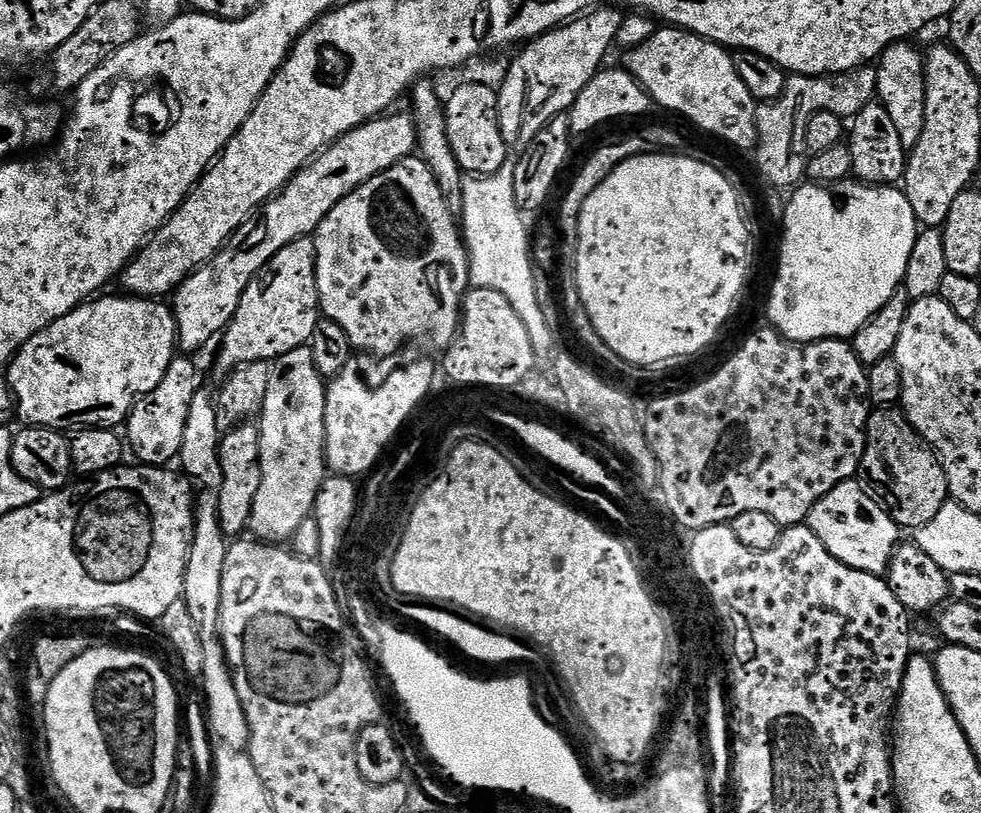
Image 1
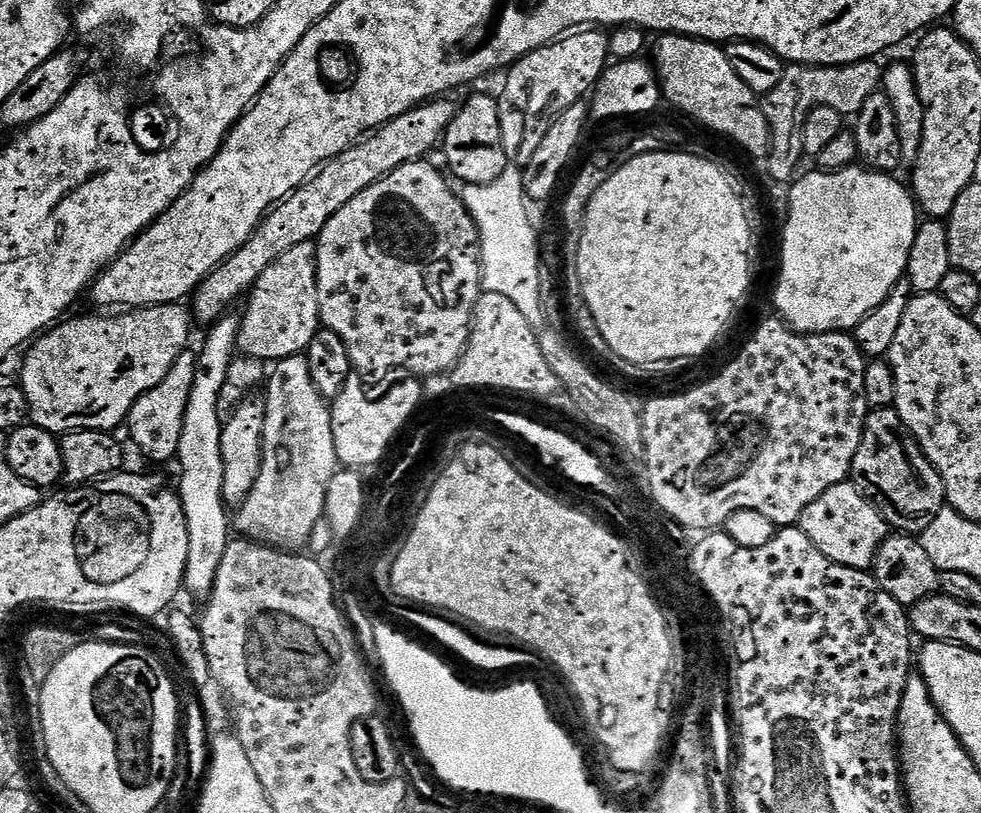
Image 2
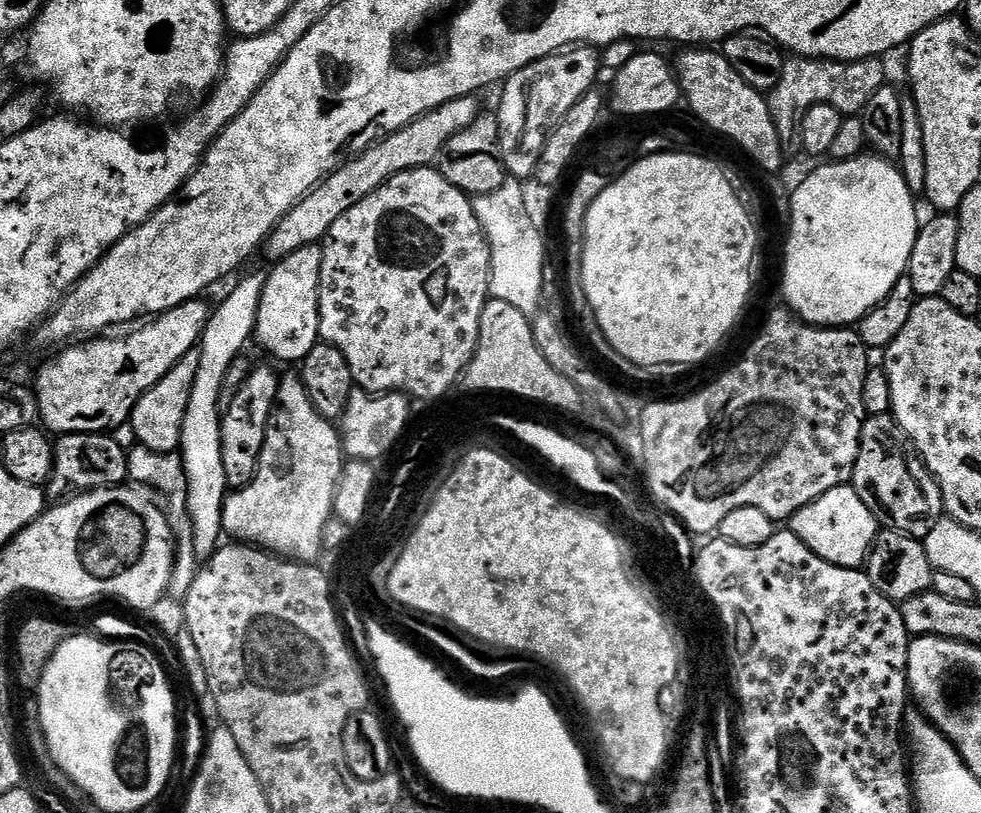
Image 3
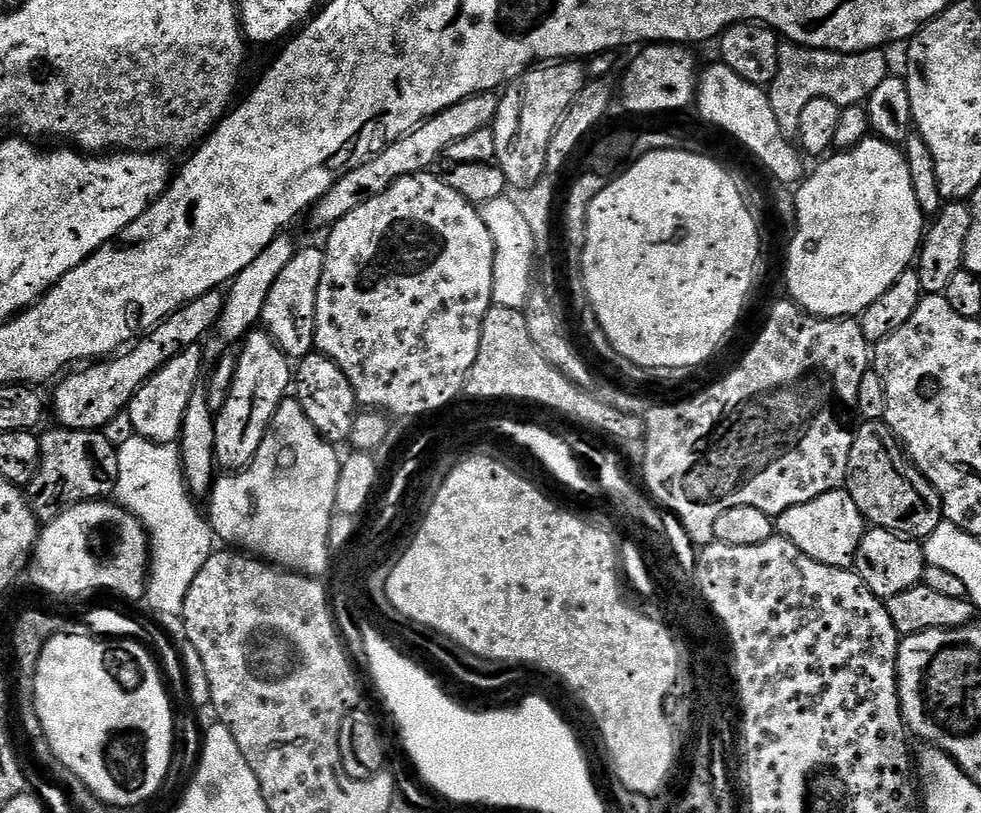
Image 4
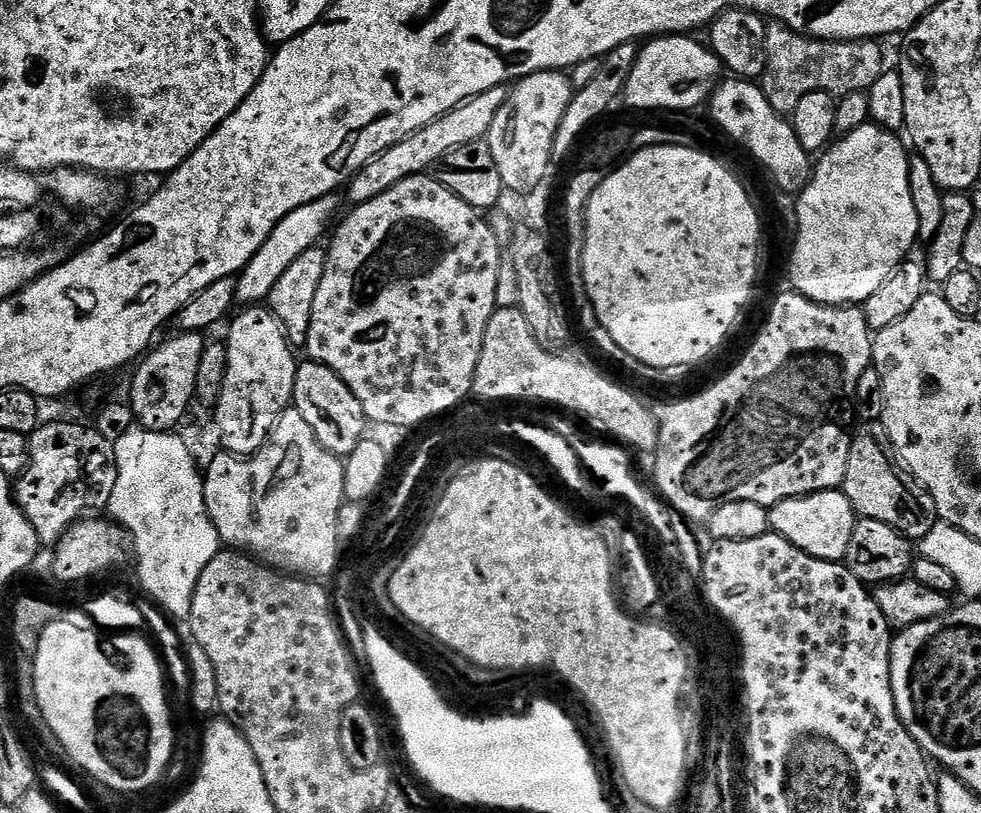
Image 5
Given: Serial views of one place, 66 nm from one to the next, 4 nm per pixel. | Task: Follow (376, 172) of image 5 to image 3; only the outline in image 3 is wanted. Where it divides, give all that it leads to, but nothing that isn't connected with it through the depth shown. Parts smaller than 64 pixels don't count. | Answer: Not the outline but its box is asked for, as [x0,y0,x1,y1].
[262,94,480,262]

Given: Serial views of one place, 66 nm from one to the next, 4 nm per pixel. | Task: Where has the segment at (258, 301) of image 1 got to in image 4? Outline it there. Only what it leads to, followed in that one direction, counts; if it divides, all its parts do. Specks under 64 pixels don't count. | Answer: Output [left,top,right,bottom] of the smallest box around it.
[262,247,325,358]

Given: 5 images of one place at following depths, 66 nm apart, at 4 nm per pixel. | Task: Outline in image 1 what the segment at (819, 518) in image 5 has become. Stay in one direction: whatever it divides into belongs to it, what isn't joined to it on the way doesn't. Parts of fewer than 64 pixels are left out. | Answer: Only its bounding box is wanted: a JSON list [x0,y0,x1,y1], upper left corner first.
[806,479,902,576]

